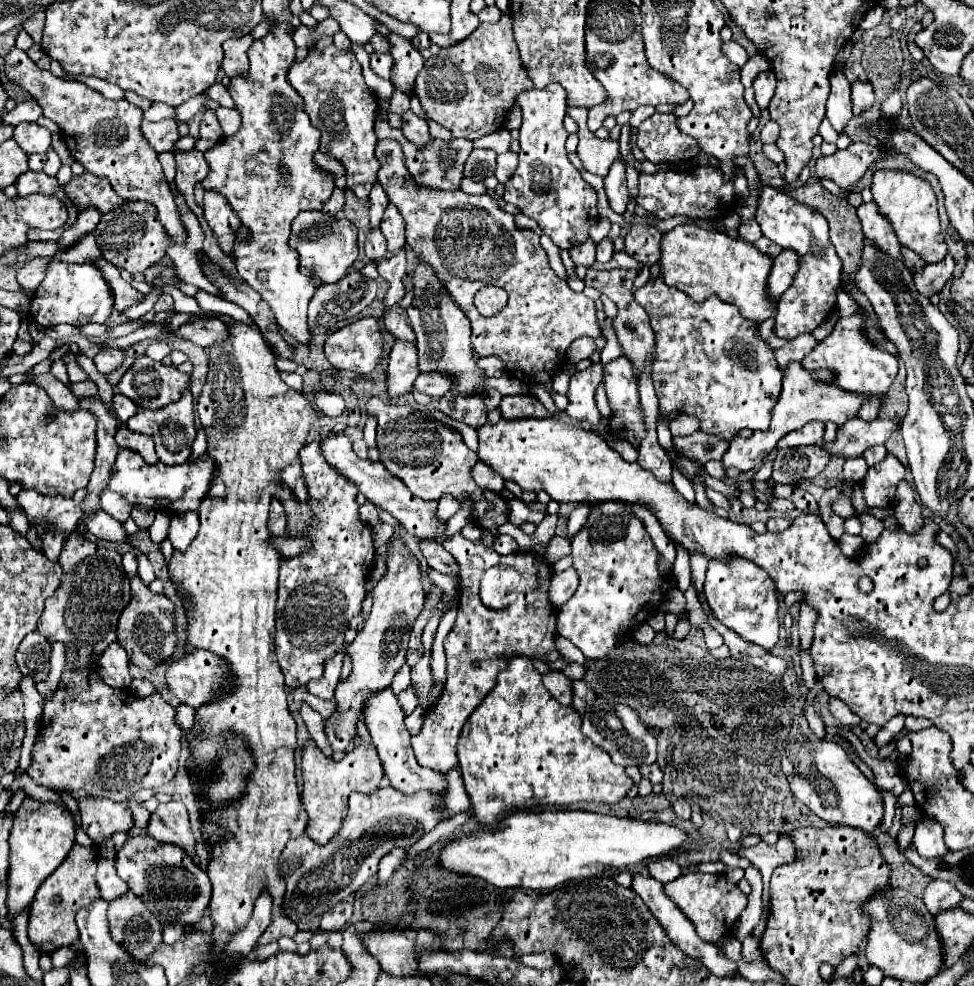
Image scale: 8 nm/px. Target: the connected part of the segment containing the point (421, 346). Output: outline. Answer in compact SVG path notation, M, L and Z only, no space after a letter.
M418 263L414 271L414 301L406 309L410 325L416 333L416 347L418 347L418 367L420 373L442 373L448 375L454 383L454 391L460 395L472 395L472 369L480 369L476 359L472 357L470 347L470 321L464 313L454 305L452 297L440 287L432 269L424 263Z

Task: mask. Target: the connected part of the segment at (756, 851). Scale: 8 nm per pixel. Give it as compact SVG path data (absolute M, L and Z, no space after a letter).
M782 833L778 837L776 845L766 845L764 841L760 841L756 847L748 847L748 849L740 849L740 845L734 845L732 853L738 853L740 857L746 857L754 867L760 869L763 881L763 906L769 907L770 901L770 875L772 871L780 865L780 863L792 863L796 861L796 851L792 849L792 839L788 837L788 833Z

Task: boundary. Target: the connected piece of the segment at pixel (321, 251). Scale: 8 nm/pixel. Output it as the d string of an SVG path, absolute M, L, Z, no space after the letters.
M302 211L298 213L296 221L292 221L288 245L290 249L300 253L300 263L304 269L308 269L304 271L306 275L312 275L316 271L322 283L336 283L340 281L340 277L346 275L348 267L358 257L356 233L356 227L348 219L344 219L344 229L340 229L340 221L336 217L326 215L324 211Z

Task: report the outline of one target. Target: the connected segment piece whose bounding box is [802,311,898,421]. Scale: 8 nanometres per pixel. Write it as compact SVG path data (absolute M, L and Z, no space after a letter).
M856 311L854 315L840 317L834 331L822 339L802 361L802 367L806 371L818 371L818 369L828 369L834 375L832 385L864 395L864 403L858 409L858 419L862 421L874 421L878 419L878 413L882 409L882 397L888 393L888 387L892 385L896 373L898 373L898 359L890 355L888 351L880 349L868 335L866 335L866 317L862 311Z

